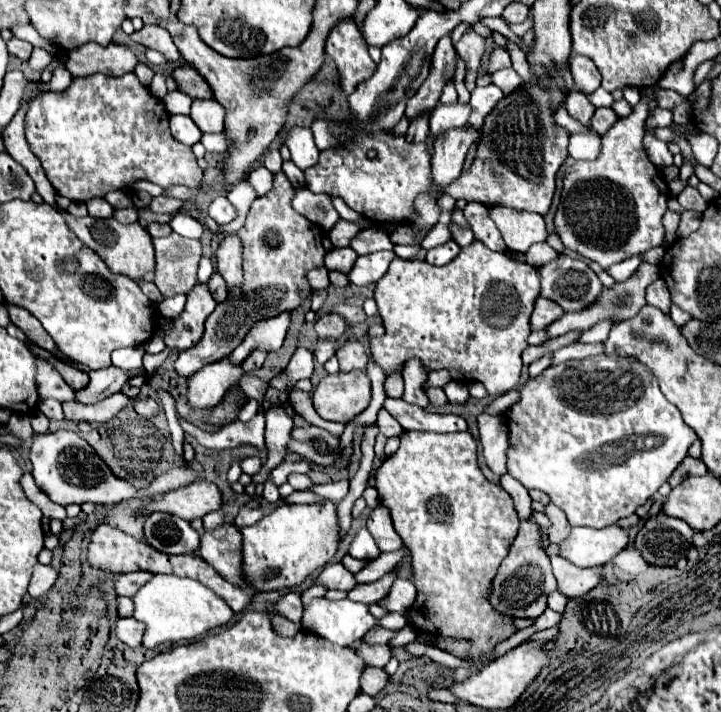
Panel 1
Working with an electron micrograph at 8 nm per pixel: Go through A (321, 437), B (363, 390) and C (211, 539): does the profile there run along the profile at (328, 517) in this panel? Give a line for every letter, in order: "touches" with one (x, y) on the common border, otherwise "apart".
A: apart
B: apart
C: touches (242, 560)

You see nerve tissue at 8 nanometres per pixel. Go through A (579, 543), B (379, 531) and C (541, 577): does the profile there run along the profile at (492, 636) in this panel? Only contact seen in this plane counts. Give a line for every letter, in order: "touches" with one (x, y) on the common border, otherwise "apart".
A: apart
B: touches (392, 522)
C: touches (496, 574)

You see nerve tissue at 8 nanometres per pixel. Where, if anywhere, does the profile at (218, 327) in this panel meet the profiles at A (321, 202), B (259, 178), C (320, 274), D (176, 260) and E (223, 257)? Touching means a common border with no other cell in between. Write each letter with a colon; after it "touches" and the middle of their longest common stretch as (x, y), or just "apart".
A: touches (305, 216)
B: touches (269, 189)
C: touches (308, 271)
D: apart
E: touches (241, 260)

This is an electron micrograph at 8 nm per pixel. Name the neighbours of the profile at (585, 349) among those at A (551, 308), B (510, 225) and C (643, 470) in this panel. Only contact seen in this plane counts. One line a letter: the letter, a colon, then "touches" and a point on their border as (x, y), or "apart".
A: apart
B: apart
C: touches (577, 359)

